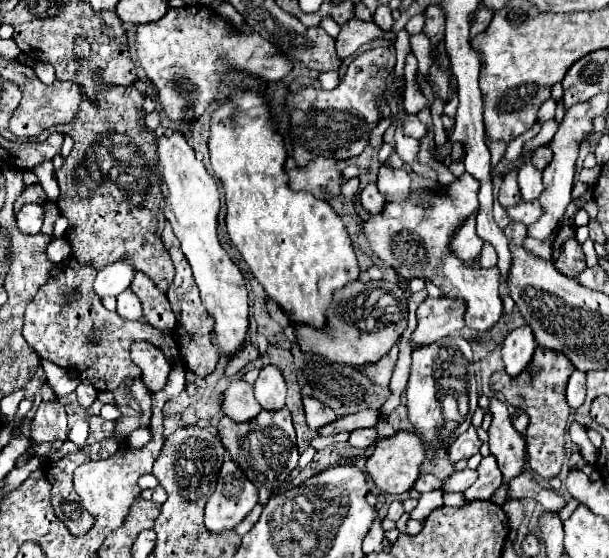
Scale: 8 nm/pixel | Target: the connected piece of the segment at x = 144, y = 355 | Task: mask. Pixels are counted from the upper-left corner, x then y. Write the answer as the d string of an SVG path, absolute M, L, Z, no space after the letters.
M134 342L130 348L132 362L142 370L142 382L150 392L158 392L168 384L168 374L172 372L172 360L164 356L160 348L150 342Z

